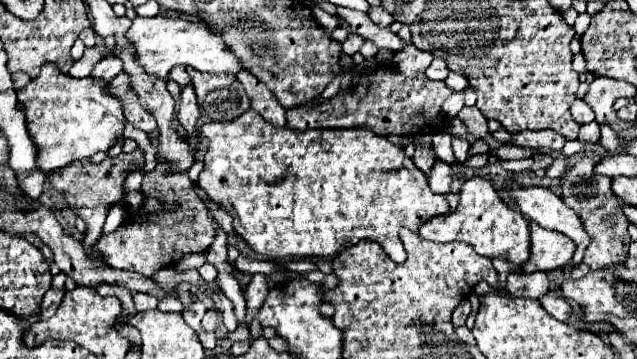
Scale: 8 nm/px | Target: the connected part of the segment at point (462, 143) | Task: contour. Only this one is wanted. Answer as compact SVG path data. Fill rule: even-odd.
M452 137L452 146L456 160L458 162L464 162L470 155L470 144L464 138Z

